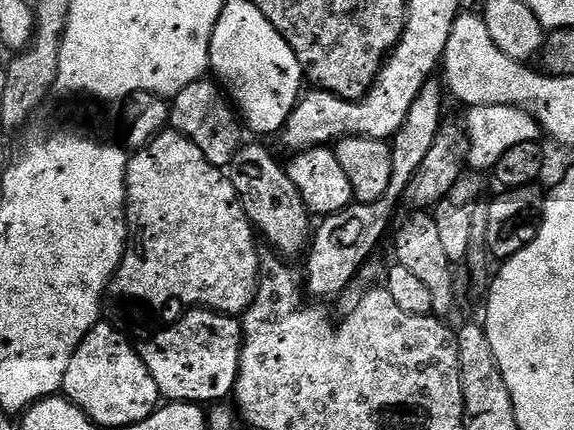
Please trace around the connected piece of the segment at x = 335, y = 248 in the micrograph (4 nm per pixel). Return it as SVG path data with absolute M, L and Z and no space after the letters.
M432 78L427 85L417 94L413 106L409 106L409 114L397 130L397 134L391 137L391 177L389 186L381 198L377 198L368 204L356 203L352 214L338 212L332 216L322 217L314 229L306 253L307 272L305 268L305 288L312 297L327 302L330 296L342 297L348 288L352 287L353 281L358 277L360 270L368 260L376 255L375 247L383 240L387 231L390 233L391 219L395 216L395 207L401 204L406 188L413 181L421 162L428 157L432 149L434 139L437 138L439 129L445 124L443 119L443 96L445 88L438 79Z

